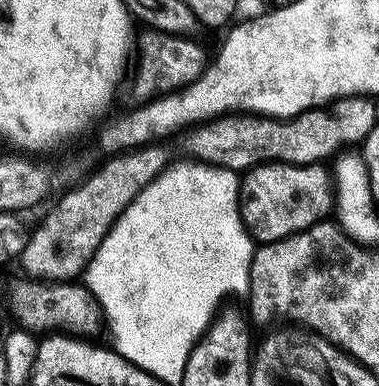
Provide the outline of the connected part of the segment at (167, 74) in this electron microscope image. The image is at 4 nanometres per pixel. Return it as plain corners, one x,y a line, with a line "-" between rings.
142,28
135,37
135,65
137,61
137,70
133,73
133,97
134,102
144,103
153,101
165,93
174,93
177,89
182,89
184,85
190,85
205,70
207,56
205,49
194,38
180,33
164,33
158,29

